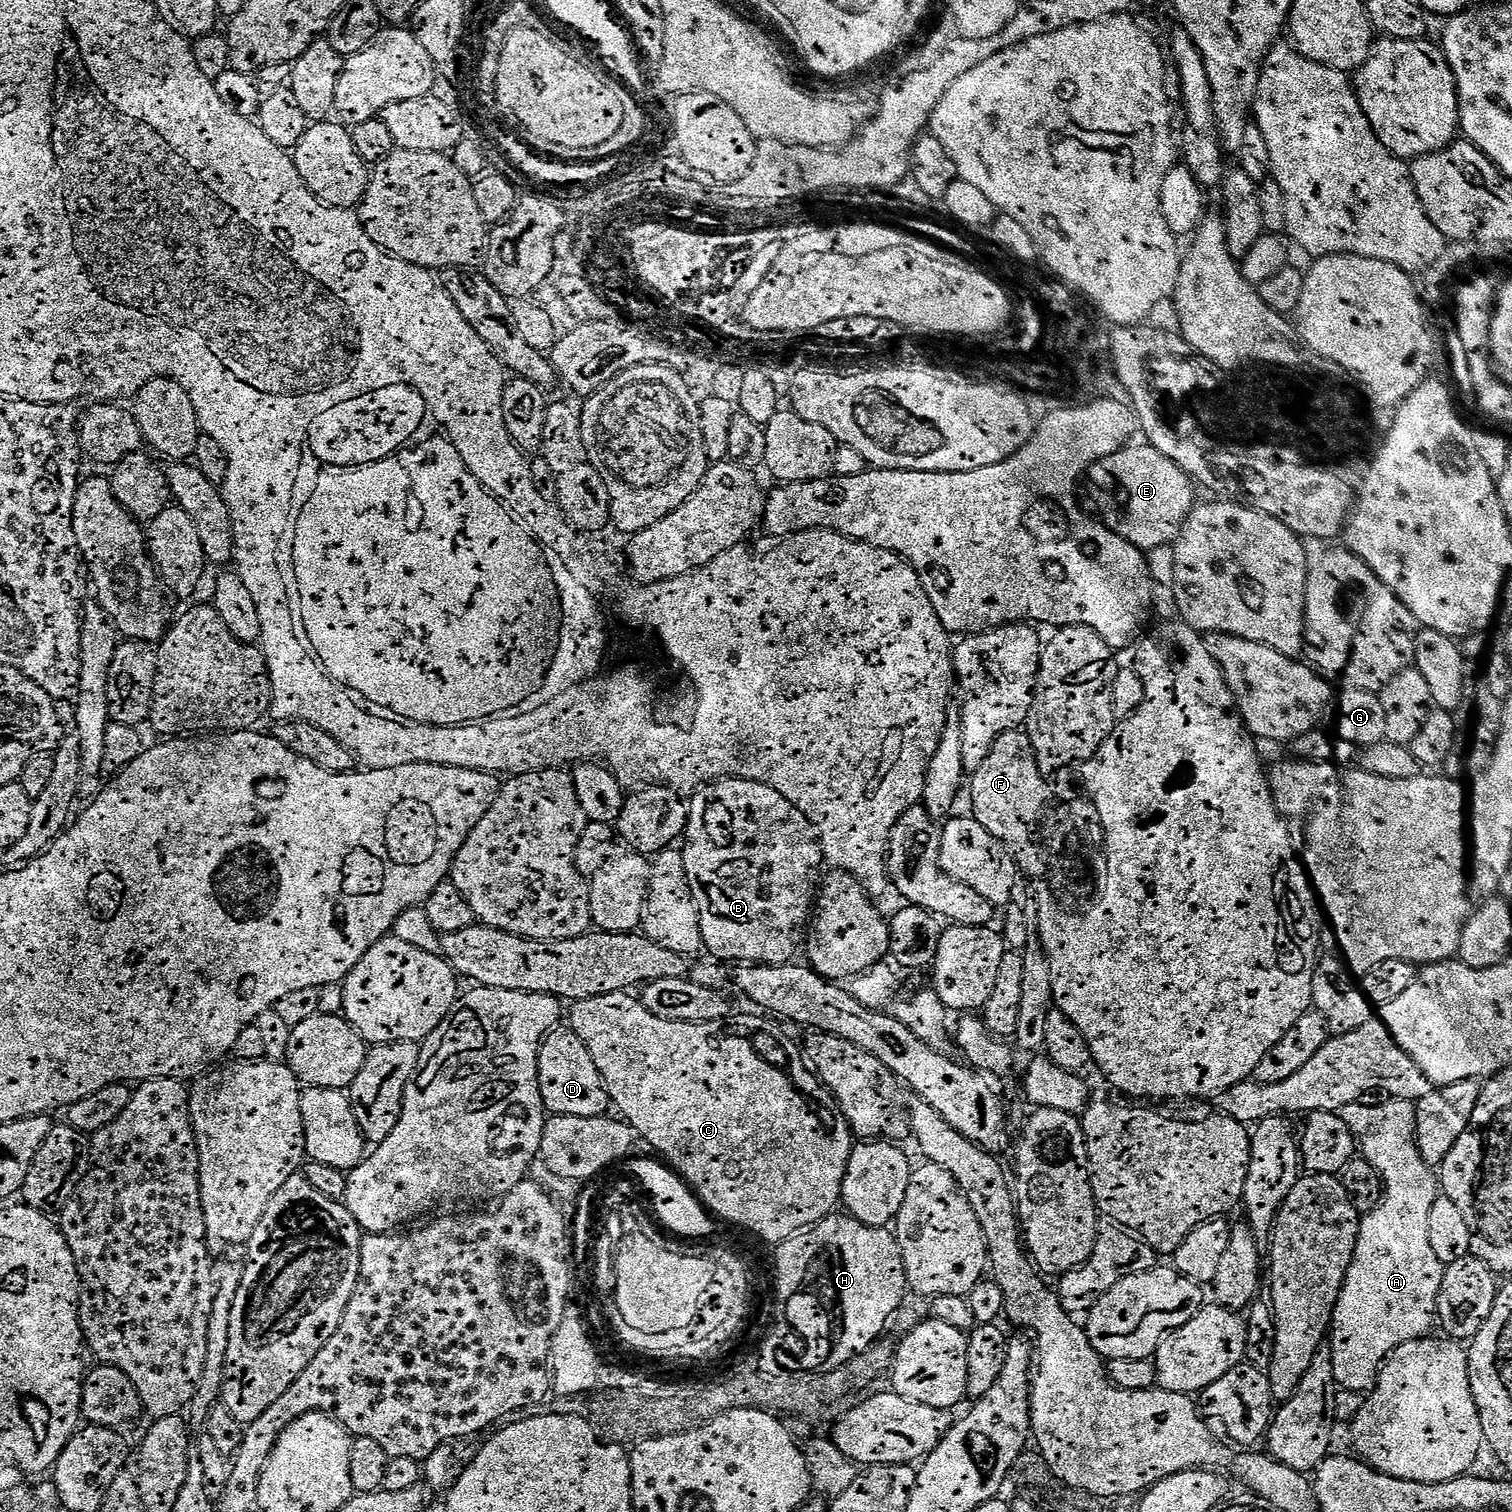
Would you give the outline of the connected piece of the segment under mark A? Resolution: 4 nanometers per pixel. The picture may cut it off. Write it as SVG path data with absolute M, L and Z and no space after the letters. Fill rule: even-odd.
M1388 1098L1385 1101L1385 1104L1364 1104L1368 1102L1348 1104L1338 1113L1352 1132L1352 1137L1358 1145L1359 1155L1374 1168L1383 1180L1383 1195L1374 1204L1371 1212L1361 1219L1360 1233L1358 1234L1358 1242L1354 1250L1354 1258L1350 1262L1350 1270L1344 1279L1344 1285L1342 1286L1340 1297L1336 1303L1336 1309L1332 1315L1332 1327L1330 1329L1330 1347L1332 1349L1336 1383L1343 1391L1359 1392L1361 1394L1367 1394L1376 1387L1376 1380L1380 1376L1380 1369L1384 1367L1385 1360L1392 1355L1392 1352L1398 1350L1398 1346L1406 1346L1406 1342L1425 1339L1431 1333L1428 1331L1434 1328L1434 1325L1437 1323L1436 1303L1438 1302L1438 1290L1442 1290L1442 1278L1444 1277L1444 1269L1446 1267L1438 1258L1438 1254L1434 1254L1433 1248L1430 1247L1430 1206L1434 1206L1438 1195L1438 1180L1434 1175L1433 1169L1423 1160L1422 1154L1419 1153L1419 1148L1416 1145L1416 1105L1411 1100L1401 1100L1399 1098Z

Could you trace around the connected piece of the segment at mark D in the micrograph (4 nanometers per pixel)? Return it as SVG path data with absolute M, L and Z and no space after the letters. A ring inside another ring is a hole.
M557 1026L544 1037L538 1054L538 1086L542 1090L542 1102L545 1109L553 1116L573 1115L576 1118L594 1118L603 1116L609 1111L608 1091L604 1089L602 1074L598 1074L598 1066L594 1066L594 1058L590 1058L590 1050L586 1050L586 1042L574 1034L570 1026Z

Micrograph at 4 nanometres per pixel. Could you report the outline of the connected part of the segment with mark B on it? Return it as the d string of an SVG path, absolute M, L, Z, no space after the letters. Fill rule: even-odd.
M716 778L705 788L700 788L692 796L692 804L687 805L687 824L682 835L682 855L684 869L686 870L686 882L690 886L692 900L698 910L698 922L700 923L700 938L705 949L709 948L720 960L736 960L740 964L786 964L789 963L792 951L796 948L796 924L809 919L814 908L814 885L817 883L816 871L822 865L820 855L820 841L816 839L816 832L812 824L778 790L770 786L760 784L756 780L741 780L739 778Z

